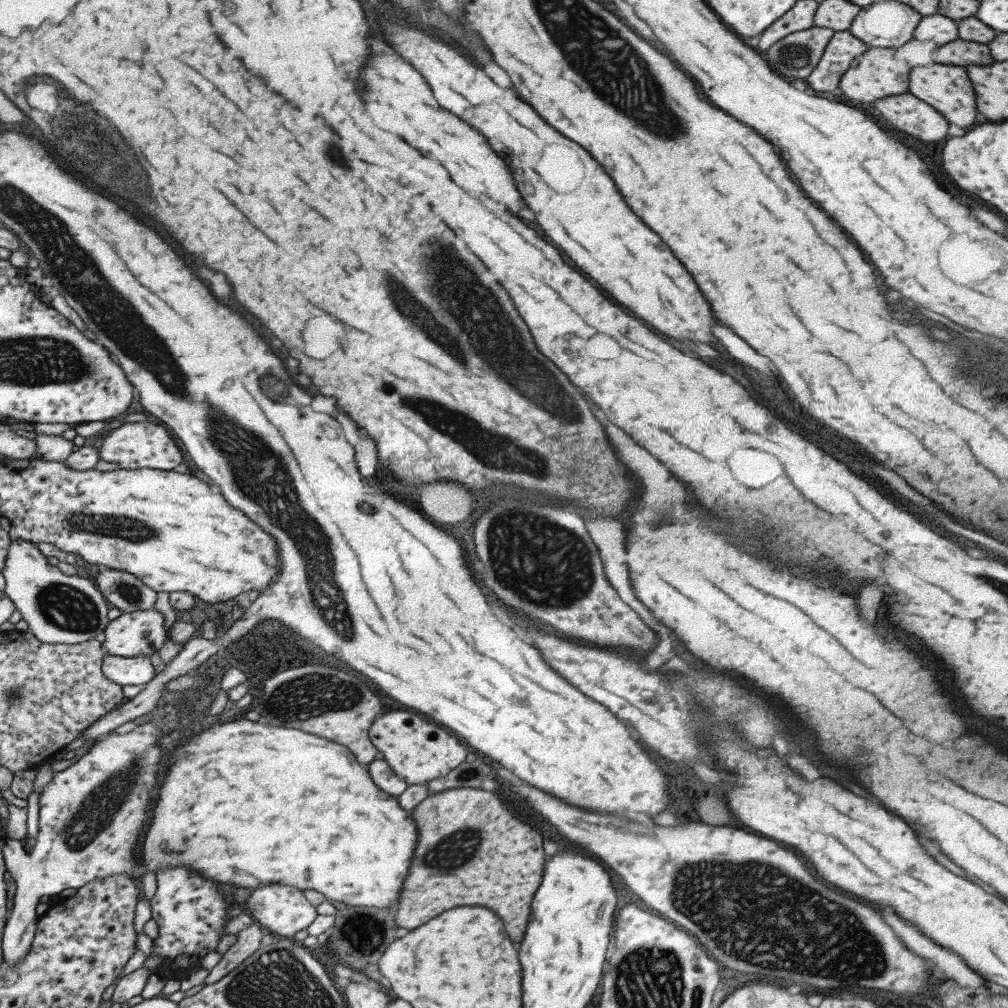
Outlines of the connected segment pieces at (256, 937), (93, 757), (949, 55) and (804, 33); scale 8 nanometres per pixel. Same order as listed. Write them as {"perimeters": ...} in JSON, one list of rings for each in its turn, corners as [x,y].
{"perimeters":[[[[257,922],[236,932],[235,942],[222,954],[219,963],[209,970],[209,975],[203,980],[204,986],[223,978],[247,956],[253,954],[259,948],[264,933],[264,929]]],[[[151,722],[136,725],[125,734],[109,731],[105,738],[100,737],[79,756],[73,764],[56,772],[51,780],[41,789],[38,796],[38,821],[40,832],[37,833],[35,844],[29,851],[24,851],[20,841],[8,840],[1,847],[2,858],[6,872],[15,883],[13,910],[6,919],[2,930],[2,960],[9,966],[15,967],[23,960],[29,950],[32,938],[36,932],[35,907],[39,898],[51,895],[59,896],[60,892],[71,888],[82,888],[91,880],[124,875],[133,877],[133,872],[140,869],[139,842],[145,830],[147,814],[151,810],[151,792],[157,786],[157,778],[163,770],[163,750],[159,748],[161,732]]],[[[959,38],[939,46],[933,52],[933,62],[939,64],[955,64],[955,66],[965,66],[965,64],[991,64],[991,56],[985,44],[977,42],[967,42]]],[[[817,26],[792,32],[765,51],[765,62],[780,76],[804,79],[817,64],[833,33],[830,28]]]]}

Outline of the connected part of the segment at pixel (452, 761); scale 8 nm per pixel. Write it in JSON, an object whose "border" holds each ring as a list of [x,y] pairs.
{"border":[[[393,710],[387,714],[379,714],[368,730],[368,738],[379,753],[378,757],[383,759],[391,767],[391,770],[408,785],[426,783],[437,777],[442,777],[461,764],[467,756],[468,747],[459,744],[459,740],[454,734],[446,728],[443,730],[443,727],[437,726],[435,722],[425,722],[421,718],[425,717],[420,714],[411,714],[411,712]]]}

